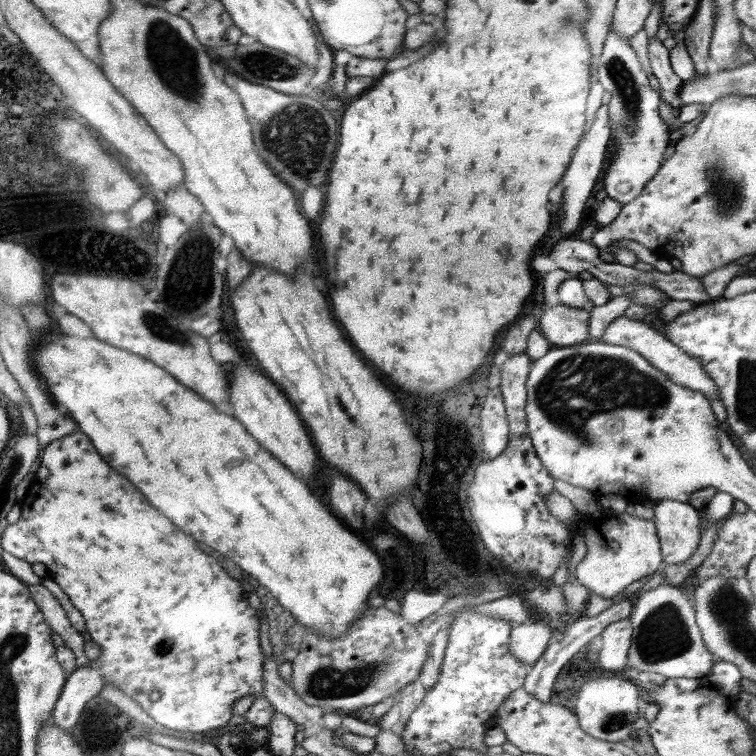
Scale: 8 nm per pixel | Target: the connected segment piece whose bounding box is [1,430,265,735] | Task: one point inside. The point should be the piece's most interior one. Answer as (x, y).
(177, 634)

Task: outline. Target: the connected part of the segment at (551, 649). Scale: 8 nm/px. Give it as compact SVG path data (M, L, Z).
M627 597L615 602L614 605L606 608L599 615L595 617L578 616L572 624L569 624L563 634L554 637L554 639L548 643L548 648L542 653L542 656L530 667L531 671L526 676L523 682L523 687L533 695L540 698L541 701L548 702L552 691L554 690L554 682L556 682L556 676L560 674L562 667L576 654L580 652L582 646L590 645L597 641L599 634L613 622L624 620L630 616L636 600L628 599Z

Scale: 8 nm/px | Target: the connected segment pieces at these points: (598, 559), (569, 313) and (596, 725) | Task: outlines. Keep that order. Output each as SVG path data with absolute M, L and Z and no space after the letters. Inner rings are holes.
M603 509L601 514L582 518L588 526L578 528L578 532L586 542L587 553L574 571L578 582L594 594L602 598L618 597L632 582L652 575L664 565L654 521Z
M560 304L544 308L537 328L550 344L570 347L588 342L590 310L572 308Z
M615 677L587 681L578 692L576 713L579 725L586 734L608 742L623 742L634 736L634 722L642 716L646 703L644 692L633 680Z

